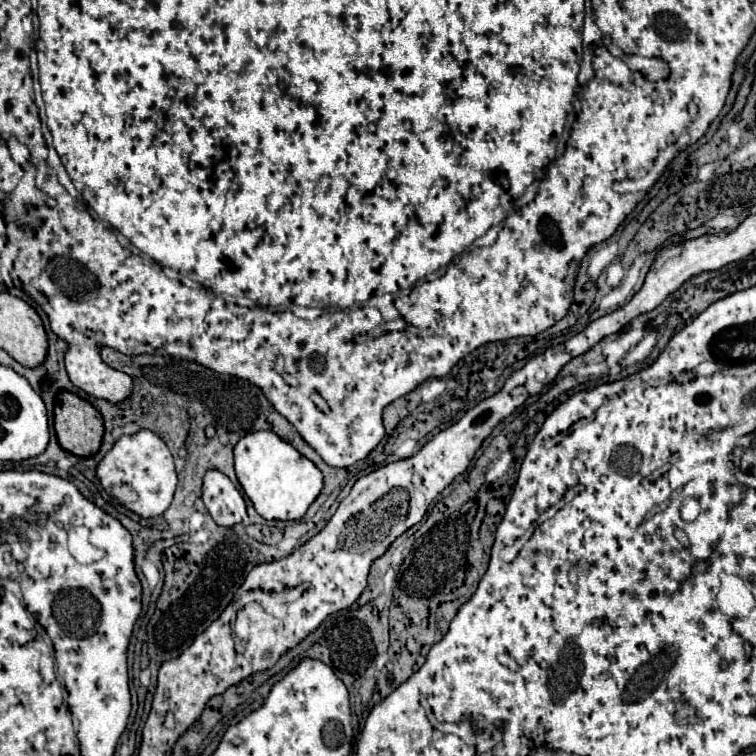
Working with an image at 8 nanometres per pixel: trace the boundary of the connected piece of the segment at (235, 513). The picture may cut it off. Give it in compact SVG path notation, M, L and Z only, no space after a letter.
M209 469L203 477L203 503L215 523L223 527L248 523L249 516L243 495L219 469Z

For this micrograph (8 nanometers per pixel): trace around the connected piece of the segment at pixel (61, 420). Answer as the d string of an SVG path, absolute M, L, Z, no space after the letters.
M61 391L55 399L55 433L65 451L91 457L103 441L103 417L89 401Z

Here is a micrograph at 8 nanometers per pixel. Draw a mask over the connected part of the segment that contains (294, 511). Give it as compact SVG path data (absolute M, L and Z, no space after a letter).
M253 431L237 441L235 473L245 495L263 519L301 519L323 489L323 475L315 463L305 459L305 455L279 435L273 435L273 431Z

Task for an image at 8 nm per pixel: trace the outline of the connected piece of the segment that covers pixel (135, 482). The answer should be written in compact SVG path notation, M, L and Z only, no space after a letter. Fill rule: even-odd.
M147 429L121 437L97 465L97 477L101 479L101 485L109 495L113 495L129 511L141 517L161 515L171 505L177 485L177 473L171 451L167 449L163 439L159 439ZM123 487L127 487L131 499L125 495Z

